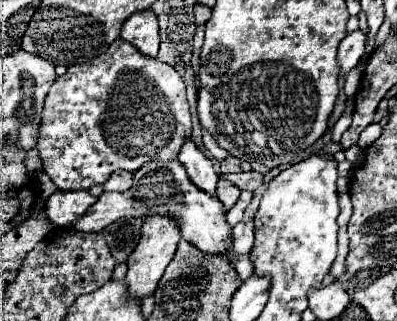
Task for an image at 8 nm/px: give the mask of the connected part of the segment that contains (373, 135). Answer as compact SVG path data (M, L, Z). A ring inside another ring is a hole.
M373 123L373 125L369 125L363 133L361 133L361 139L359 139L359 147L361 149L365 149L365 147L369 147L373 141L377 141L379 139L379 135L381 135L381 125L377 125L377 123Z

